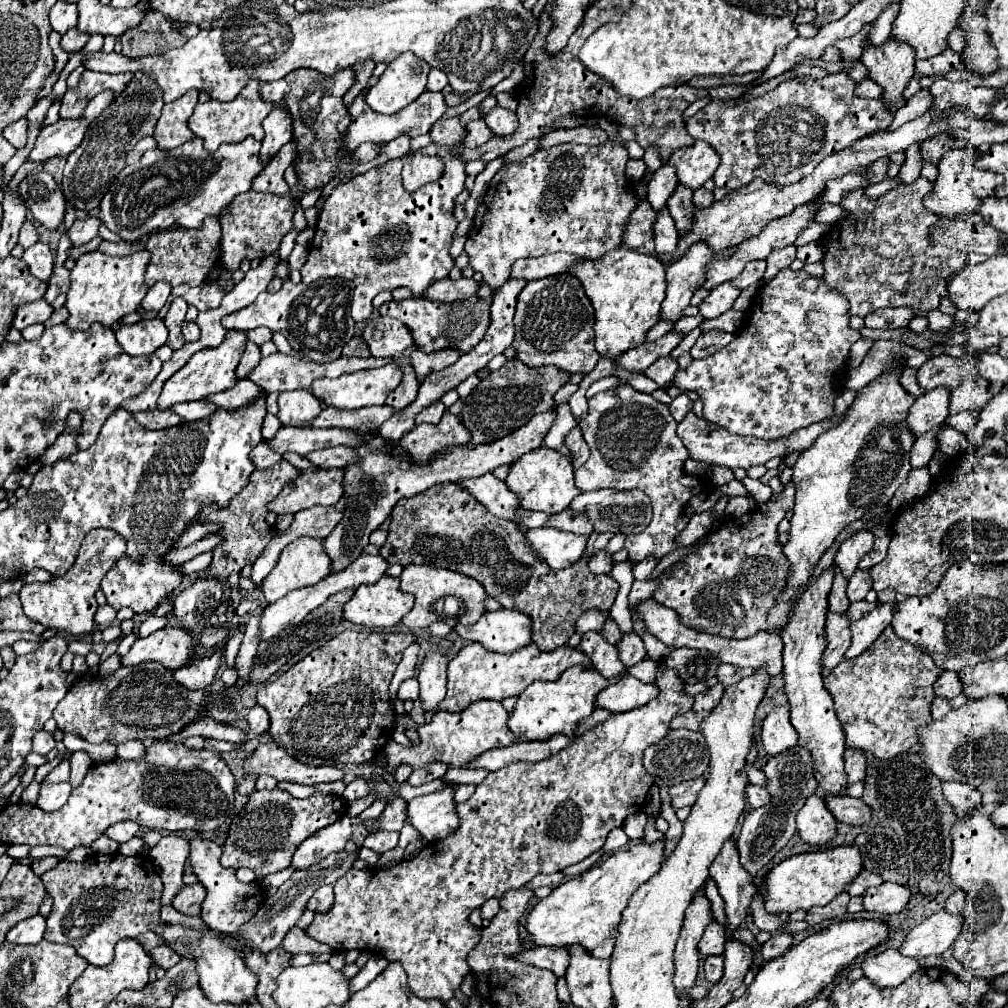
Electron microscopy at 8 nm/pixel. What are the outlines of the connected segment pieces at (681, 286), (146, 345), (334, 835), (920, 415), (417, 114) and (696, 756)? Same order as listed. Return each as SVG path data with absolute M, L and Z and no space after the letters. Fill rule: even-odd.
M706 241L694 243L686 255L676 259L672 265L666 269L666 299L662 303L662 313L660 319L664 321L678 321L682 317L682 311L690 305L692 295L700 285L706 281L706 265L710 261L724 261L730 259L736 253L736 245L724 249L724 251L714 251Z
M144 319L116 329L116 339L128 355L150 355L166 343L166 337L168 329L162 319Z
M344 815L334 825L328 825L326 829L314 833L314 837L306 839L296 849L290 865L294 867L294 871L308 869L312 863L326 859L330 853L342 851L350 839L352 839L352 825L350 825L350 817Z
M946 387L932 389L930 393L916 397L906 419L910 433L914 437L920 437L922 433L928 433L940 423L944 423L948 417L948 401L950 401L950 391Z
M424 91L416 101L412 101L410 105L406 105L406 109L402 109L400 113L392 115L382 115L382 113L374 113L366 101L358 95L356 101L352 103L350 107L350 117L352 117L352 123L348 127L348 131L344 133L342 141L344 141L344 149L346 151L354 151L356 147L360 147L362 143L370 141L370 143L376 143L376 141L392 141L406 133L410 137L418 137L418 135L424 135L432 129L432 125L446 113L448 105L444 103L444 95L442 93L434 93L434 91Z
M690 729L670 731L668 737L664 737L658 745L650 745L644 753L644 767L654 777L654 783L658 787L676 785L686 779L704 775L704 771L708 769L708 761L710 761L710 755L706 749L704 735L700 731L690 731Z

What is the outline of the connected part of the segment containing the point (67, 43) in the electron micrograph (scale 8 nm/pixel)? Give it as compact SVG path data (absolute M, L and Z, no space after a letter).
M70 29L68 33L62 35L60 39L60 47L66 51L66 53L74 53L74 51L80 51L84 45L86 45L88 37L84 33L78 33L78 29Z

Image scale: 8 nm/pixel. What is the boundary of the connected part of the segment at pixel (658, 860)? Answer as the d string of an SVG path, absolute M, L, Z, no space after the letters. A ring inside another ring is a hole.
M666 839L654 843L636 843L626 851L608 855L602 863L588 869L580 877L562 881L546 899L538 901L528 913L530 941L536 945L566 947L580 943L594 957L610 957L616 943L616 929L622 919L622 911L628 905L632 893L646 883L662 865Z

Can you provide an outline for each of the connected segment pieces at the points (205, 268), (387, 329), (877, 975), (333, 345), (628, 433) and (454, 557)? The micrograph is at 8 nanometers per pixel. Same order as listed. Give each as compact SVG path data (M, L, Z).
M208 217L198 229L182 229L182 231L166 231L152 233L146 241L146 249L152 253L150 265L146 269L146 285L152 287L156 281L166 281L172 287L176 285L200 285L214 263L220 259L220 221L218 217Z
M374 317L364 327L364 341L370 347L370 353L374 357L392 357L404 353L408 347L414 345L412 331L390 317Z
M886 949L880 955L866 957L862 963L864 975L878 987L902 985L920 969L918 959L902 955L898 949Z
M328 279L318 285L294 285L284 283L278 293L262 293L252 305L230 313L222 319L224 329L256 329L268 327L274 333L282 333L298 355L316 363L326 363L342 353L342 347L354 337L354 319L350 317L352 289L344 279Z
M630 385L598 393L588 403L588 417L580 421L578 427L590 447L590 459L574 471L576 485L582 493L604 487L642 489L652 501L654 517L642 533L628 535L624 547L628 549L628 561L632 565L644 561L646 557L660 561L664 555L680 549L678 535L690 523L684 507L694 495L708 493L710 481L700 475L684 473L684 463L690 453L676 435L678 423L668 405L656 401L652 395L636 391Z
M440 483L410 499L402 499L394 505L390 517L388 541L380 549L380 555L390 565L434 565L474 577L502 607L512 607L534 617L534 643L542 651L564 647L584 611L608 611L614 605L618 583L610 575L594 575L588 569L590 557L606 549L614 533L592 533L584 555L568 569L562 569L562 573L554 573L530 553L520 525L494 517L458 483Z

